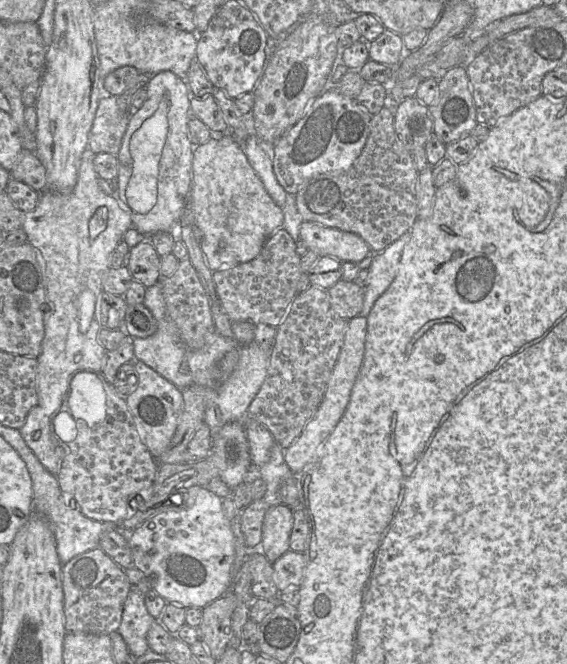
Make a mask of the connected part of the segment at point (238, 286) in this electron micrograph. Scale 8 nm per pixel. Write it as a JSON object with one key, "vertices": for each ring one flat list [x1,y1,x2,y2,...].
{"vertices":[[283,228,276,230,265,242,260,254,253,260,234,266,225,266,212,274,217,297,224,312,232,322,250,321,278,327,284,319,293,299,298,294,297,283,302,275,301,256,297,254,296,242]]}

